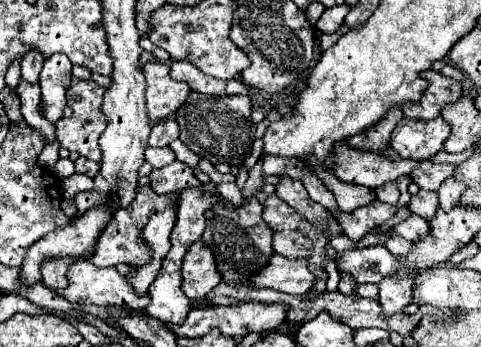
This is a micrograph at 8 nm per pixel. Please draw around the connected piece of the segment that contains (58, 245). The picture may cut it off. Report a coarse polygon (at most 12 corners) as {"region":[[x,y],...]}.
{"region":[[86,212],[32,244],[20,266],[24,282],[40,280],[48,256],[92,252],[108,212]]}

